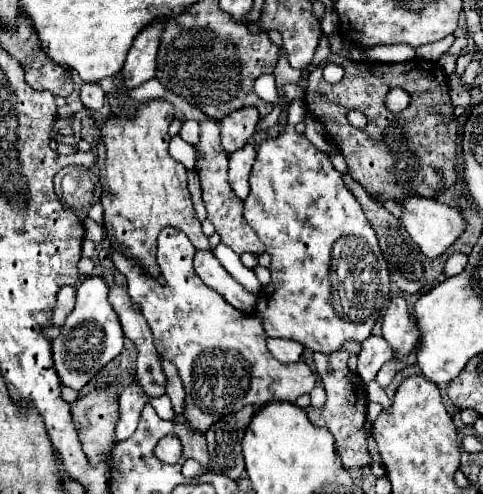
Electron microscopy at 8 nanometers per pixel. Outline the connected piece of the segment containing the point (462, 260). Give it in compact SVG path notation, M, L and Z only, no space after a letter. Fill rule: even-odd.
M453 253L453 255L449 255L449 259L447 259L447 263L445 263L445 269L443 269L443 273L445 273L447 277L459 275L459 273L461 273L461 269L463 269L465 265L467 265L467 255Z

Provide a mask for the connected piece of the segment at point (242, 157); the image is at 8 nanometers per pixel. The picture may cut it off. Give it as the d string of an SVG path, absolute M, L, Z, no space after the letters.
M245 145L237 153L231 153L229 157L229 183L239 199L245 199L249 193L249 173L255 163L255 147Z

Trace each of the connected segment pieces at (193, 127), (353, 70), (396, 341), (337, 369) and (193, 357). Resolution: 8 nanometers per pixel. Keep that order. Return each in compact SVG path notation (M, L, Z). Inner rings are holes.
M185 121L181 131L179 131L179 137L191 145L197 145L199 143L199 123L197 121Z
M329 55L307 75L305 103L315 117L325 123L333 145L339 147L349 165L351 177L377 201L393 199L401 203L411 195L433 197L435 191L449 189L459 179L459 129L449 99L447 75L437 61L411 59L405 63L367 63ZM327 63L337 63L345 69L345 77L339 83L327 83L323 79ZM395 87L411 95L409 107L399 113L385 109L385 97ZM351 109L359 109L367 115L365 129L349 125L347 111Z
M391 293L389 297L389 305L383 315L383 337L395 349L395 359L405 359L421 337L403 293Z
M339 349L333 355L315 353L315 367L317 367L317 373L319 373L323 385L325 385L327 401L325 401L323 409L307 407L305 413L313 425L327 427L333 433L335 443L337 443L337 451L343 459L343 465L347 469L355 469L355 467L365 467L371 461L369 451L367 451L367 443L365 443L365 431L363 431L363 423L365 423L365 415L367 415L367 393L365 393L365 387L361 389L359 376L353 375L349 371L347 359L349 359L349 353L345 349Z
M165 227L159 233L159 251L157 261L161 267L161 275L165 277L167 285L161 285L157 279L145 275L143 271L135 271L135 261L129 261L127 257L121 257L121 253L113 253L115 267L125 275L129 295L131 299L141 307L141 313L145 315L153 337L157 351L163 359L169 359L175 363L183 387L185 387L185 419L189 421L189 427L197 433L207 433L207 429L217 423L223 415L235 413L243 409L245 405L265 405L271 401L289 401L295 403L299 395L309 393L315 387L315 375L313 371L301 361L301 363L279 363L267 349L267 335L263 331L261 317L257 315L245 315L237 309L233 309L219 293L213 293L207 285L201 283L193 269L193 255L195 247L191 241L177 229Z

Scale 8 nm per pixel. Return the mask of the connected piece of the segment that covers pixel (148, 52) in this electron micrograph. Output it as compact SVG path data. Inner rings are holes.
M157 21L153 25L149 25L147 29L143 29L133 47L129 49L125 67L121 71L123 83L127 89L135 89L139 85L143 85L145 81L155 77L155 59L157 59L157 45L159 45L159 35L165 23Z

